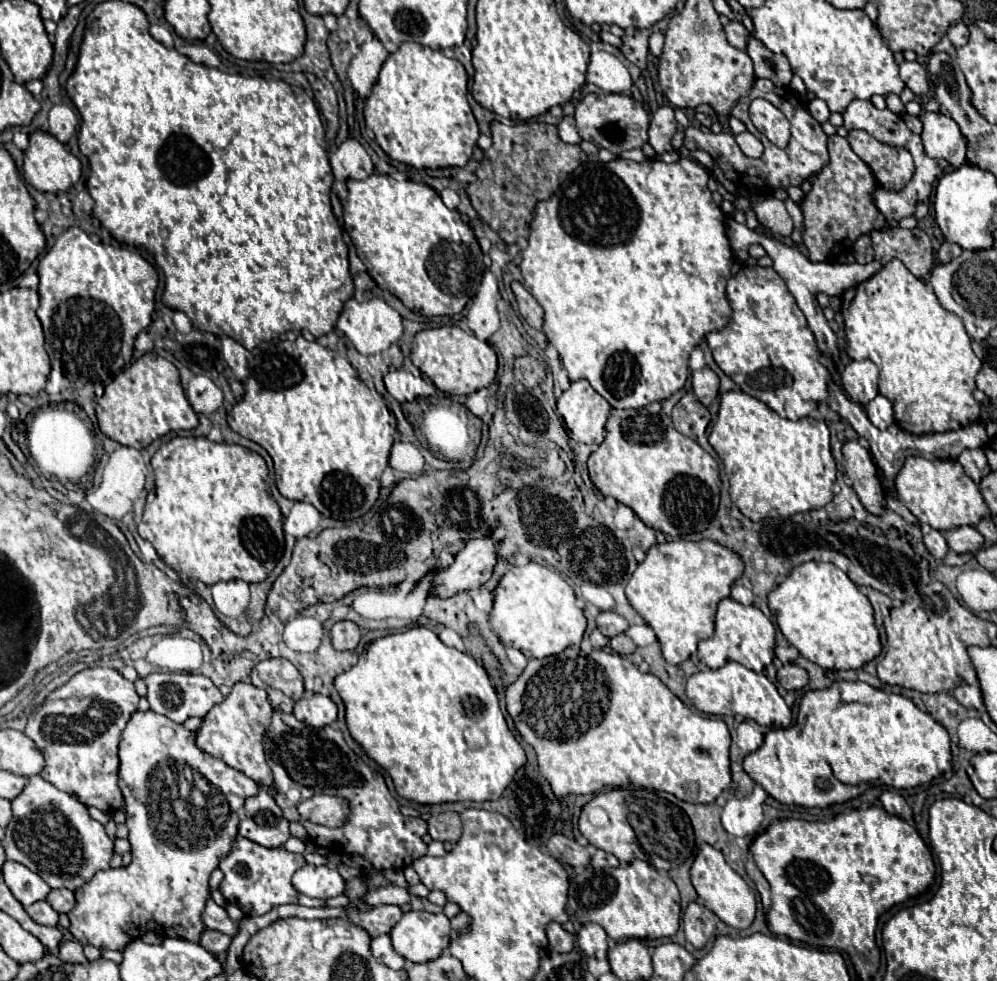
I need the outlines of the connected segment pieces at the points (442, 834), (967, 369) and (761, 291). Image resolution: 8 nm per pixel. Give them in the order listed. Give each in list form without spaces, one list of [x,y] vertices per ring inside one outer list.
[[[457,812],[435,814],[427,820],[427,826],[429,826],[429,834],[433,840],[457,844],[461,836],[461,818]]]
[[[891,260],[875,276],[861,282],[855,288],[855,300],[851,300],[845,314],[847,356],[850,362],[873,360],[879,368],[879,394],[893,404],[897,424],[911,434],[931,434],[959,430],[979,420],[979,404],[973,398],[975,376],[981,368],[981,360],[971,348],[971,338],[965,332],[957,314],[945,310],[933,288],[915,278],[901,260]]]
[[[745,266],[727,282],[727,300],[733,308],[733,316],[723,330],[707,334],[707,344],[713,352],[719,368],[733,378],[733,382],[749,396],[765,402],[779,416],[789,420],[799,420],[809,416],[827,398],[829,370],[821,364],[821,352],[811,328],[807,328],[807,318],[795,304],[795,298],[787,290],[785,282],[773,268]]]

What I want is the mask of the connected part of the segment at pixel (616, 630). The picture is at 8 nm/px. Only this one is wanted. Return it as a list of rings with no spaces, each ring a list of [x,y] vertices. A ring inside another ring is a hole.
[[[601,612],[597,616],[597,628],[607,636],[607,638],[613,638],[621,632],[625,632],[629,628],[627,620],[615,612]]]

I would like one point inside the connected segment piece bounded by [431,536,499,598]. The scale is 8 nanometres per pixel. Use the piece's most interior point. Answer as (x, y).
(473, 566)

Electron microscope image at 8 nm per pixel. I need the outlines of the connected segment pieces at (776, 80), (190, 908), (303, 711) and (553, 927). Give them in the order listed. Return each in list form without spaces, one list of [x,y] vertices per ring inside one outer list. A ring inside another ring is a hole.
[[[753,36],[749,40],[747,54],[753,60],[755,76],[769,78],[775,86],[787,86],[791,82],[793,72],[791,72],[791,66],[787,64],[787,58],[783,54],[773,54],[773,52],[765,50],[763,44],[759,40],[755,40]]]
[[[153,710],[147,712],[133,712],[129,718],[123,738],[119,744],[119,788],[125,796],[125,810],[127,810],[127,828],[129,828],[129,842],[133,862],[121,868],[109,868],[97,872],[87,884],[75,890],[75,908],[67,914],[69,916],[69,932],[81,942],[91,944],[95,948],[109,948],[109,950],[123,950],[131,940],[141,938],[145,932],[155,932],[157,936],[165,938],[183,938],[189,942],[199,944],[199,936],[207,930],[203,924],[203,910],[209,898],[209,876],[219,866],[219,860],[225,858],[231,850],[231,842],[237,836],[237,810],[243,806],[247,796],[255,796],[259,786],[247,774],[239,772],[237,768],[227,768],[223,760],[215,760],[215,756],[207,756],[195,744],[195,732],[187,730],[183,724],[169,720]],[[185,768],[197,770],[207,782],[213,786],[215,792],[223,796],[223,814],[219,814],[219,806],[215,806],[213,794],[207,796],[205,806],[195,806],[191,798],[183,798],[179,792],[179,778],[183,778]]]
[[[313,694],[309,698],[301,698],[293,710],[295,718],[305,722],[311,728],[323,728],[337,720],[337,706],[329,696]]]
[[[551,922],[547,926],[547,940],[549,940],[549,948],[551,952],[559,952],[559,954],[565,954],[565,952],[571,952],[573,946],[575,946],[575,934],[567,932],[561,924],[557,922]]]

